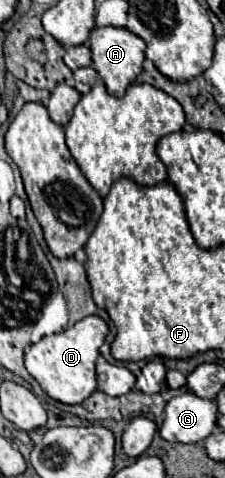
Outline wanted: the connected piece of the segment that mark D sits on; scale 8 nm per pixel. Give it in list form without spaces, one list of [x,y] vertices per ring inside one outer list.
[[[89,315],[77,321],[73,327],[55,335],[47,335],[39,343],[31,345],[25,351],[25,367],[51,399],[67,405],[79,405],[97,389],[95,363],[107,333],[107,323],[101,317]]]

